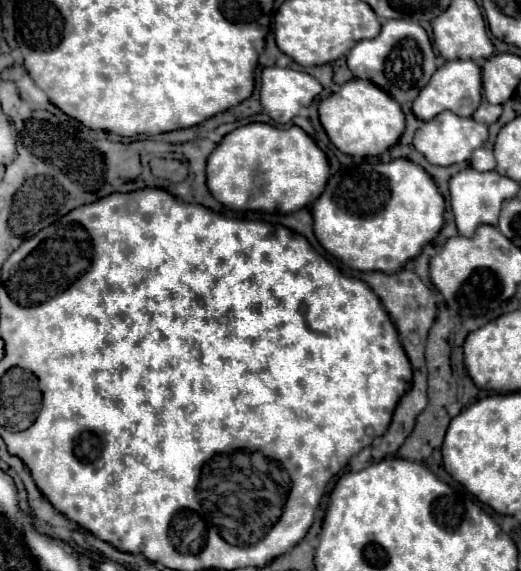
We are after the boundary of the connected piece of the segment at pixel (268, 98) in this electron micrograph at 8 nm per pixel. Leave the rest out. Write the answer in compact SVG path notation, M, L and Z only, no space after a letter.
M278 66L262 70L260 102L264 112L278 124L288 124L300 114L300 108L310 106L320 92L322 84L306 72Z

